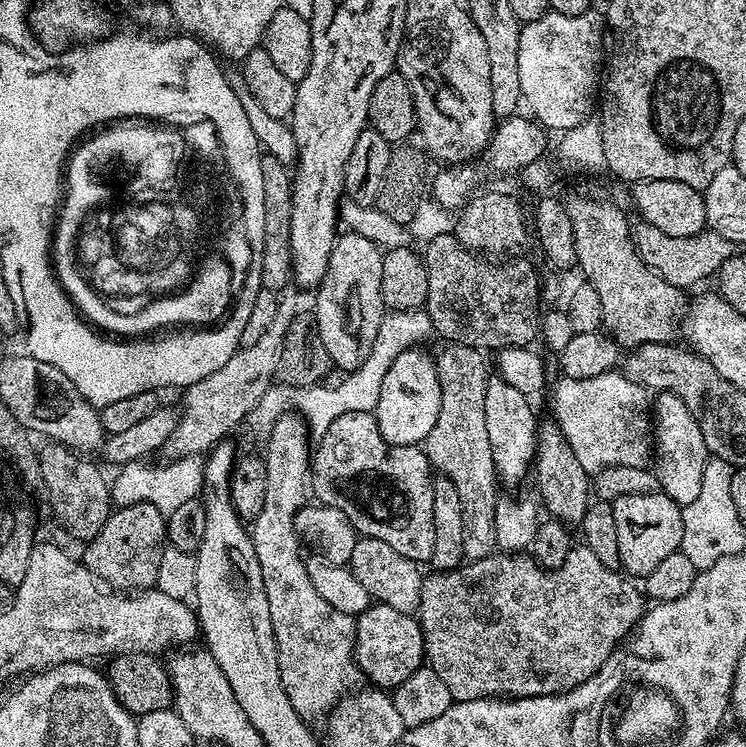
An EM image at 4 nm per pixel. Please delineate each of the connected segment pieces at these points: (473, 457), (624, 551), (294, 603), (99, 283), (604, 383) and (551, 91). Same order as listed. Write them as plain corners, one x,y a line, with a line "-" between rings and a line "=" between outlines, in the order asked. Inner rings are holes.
445,343
440,353
435,353
434,359
438,370
438,382
442,390
442,402
438,410
438,422
434,422
434,430
430,430
428,439
422,447
428,455
428,462
437,473
443,474
454,482
454,490
458,490
458,498
462,498
462,546
465,557
469,561
481,560
497,551
496,527
494,514
498,499
498,477
494,466
494,454
490,454
490,438
486,435
486,386
490,369
484,361
485,353
470,345
=
663,492
626,494
622,498
611,501
611,506
614,510
614,522
618,525
619,567
629,577
643,578
648,576
650,570
654,570
654,566
659,566
669,554
681,551
682,508
=
303,476
300,480
266,480
265,501
251,523
250,535
262,570
266,599
272,605
270,619
277,642
282,686
301,719
313,722
324,715
327,717
361,683
362,671
356,664
355,619
342,610
334,610
334,606
314,590
300,556
302,544
295,533
294,522
306,502
307,482
=
120,112
120,116
100,116
100,120
92,120
92,124
84,124
72,140
68,140
68,148
64,148
64,156
60,156
60,168
56,168
56,204
52,204
52,220
48,220
48,272
52,272
52,280
56,280
56,288
60,288
60,296
68,300
68,308
76,312
76,320
96,336
96,340
104,340
104,344
160,344
160,340
176,340
176,336
204,336
204,332
220,332
228,320
232,320
232,312
239,311
240,291
244,288
244,279
248,272
256,268
252,261
253,241
246,234
246,226
242,222
242,206
244,205
244,188
240,188
240,180
236,180
236,172
232,172
232,164
228,164
228,148
224,148
224,136
218,136
220,128
216,128
216,120
208,120
208,116
152,116
152,112
=
616,370
596,377
561,375
559,379
552,392
554,422
589,474
599,474
604,468
643,468
649,463
654,452
654,420
650,415
649,389
628,381
=
549,10
537,20
527,21
520,30
518,73
521,78
522,100
525,105
529,104
532,107
531,115
545,129
553,128
556,134
563,134
589,119
594,112
592,95
598,92
598,77
601,75
602,61
605,56
606,22
601,13
599,16
595,10
589,10
577,16
567,16

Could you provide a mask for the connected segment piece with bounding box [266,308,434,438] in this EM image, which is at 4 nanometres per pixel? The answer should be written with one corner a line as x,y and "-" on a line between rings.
404,308
401,312
389,311
385,315
384,321
378,326
378,338
374,338
374,346
362,362
360,368
347,373
343,377
344,384
336,384
333,388
327,384
313,385
307,389
296,389
279,387
267,399
266,404
274,409
274,412
285,411
287,405
295,404
297,411
302,415
309,431
313,437
324,436
329,429
330,422
334,422
336,416
341,416
347,412
372,412
378,402
378,394
382,390
382,378
386,378
386,370
394,366
394,358
406,350
423,345
423,340
428,335
433,335
431,318
428,313
418,308

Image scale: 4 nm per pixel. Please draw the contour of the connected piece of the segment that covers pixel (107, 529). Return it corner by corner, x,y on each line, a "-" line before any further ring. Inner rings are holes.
138,502
107,513
101,532
87,541
82,562
112,590
148,590
158,578
158,566
166,547
166,516
155,505

